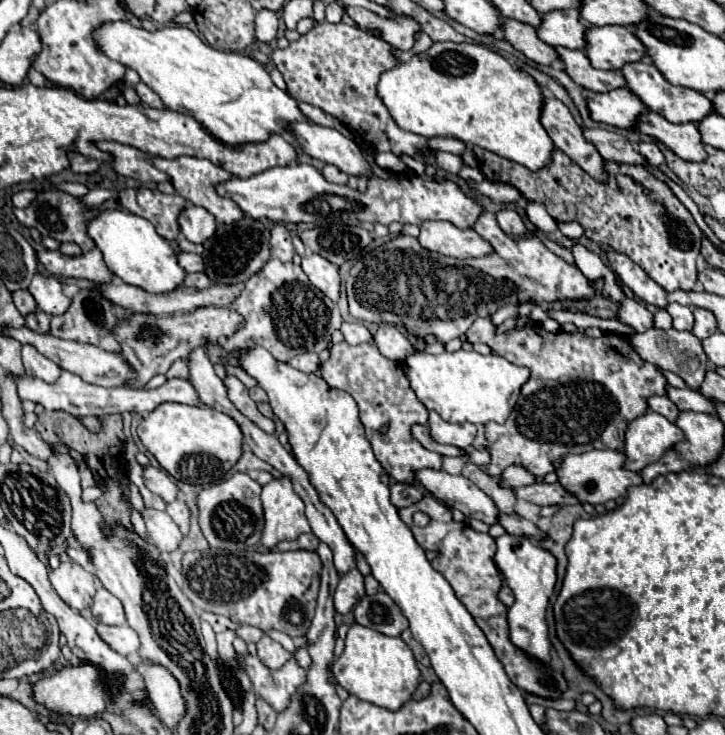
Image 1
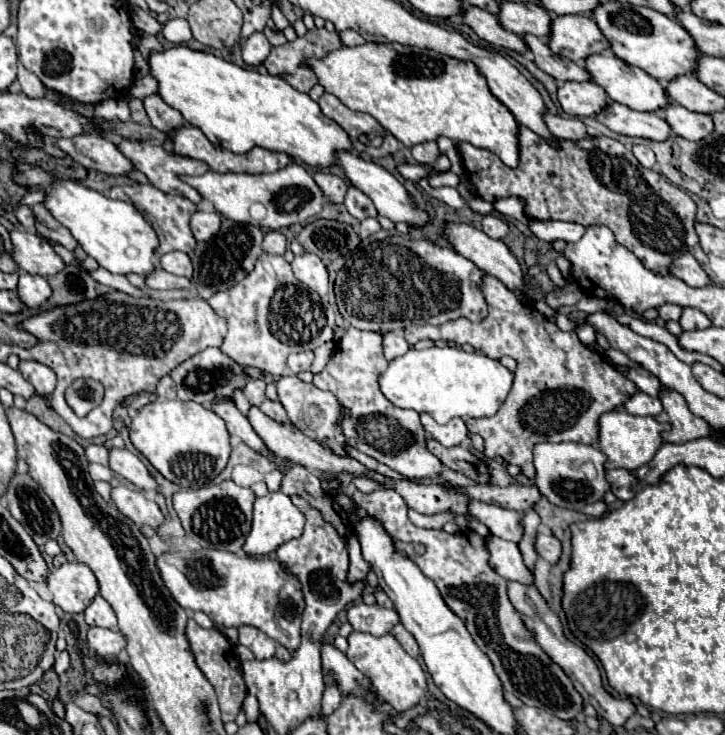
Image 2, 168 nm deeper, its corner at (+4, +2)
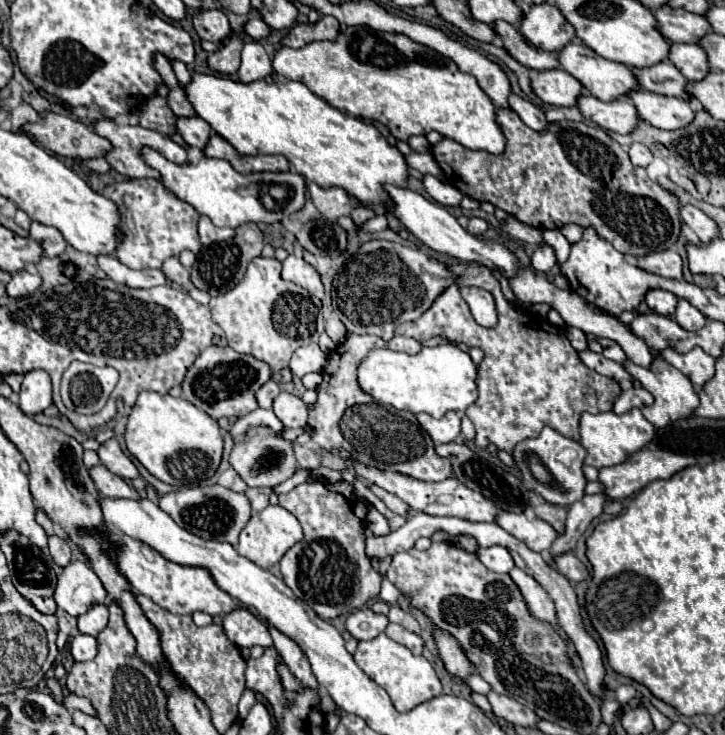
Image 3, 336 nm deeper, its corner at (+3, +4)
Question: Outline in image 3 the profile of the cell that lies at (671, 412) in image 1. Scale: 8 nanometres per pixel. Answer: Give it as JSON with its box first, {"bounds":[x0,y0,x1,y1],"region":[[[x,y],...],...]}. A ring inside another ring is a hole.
{"bounds":[612,388,654,414],"region":[[[628,388],[616,398],[612,410],[614,410],[614,414],[624,414],[630,408],[642,408],[642,406],[652,404],[652,402],[654,402],[654,398],[652,398],[652,394],[648,390],[644,390],[644,388]]]}

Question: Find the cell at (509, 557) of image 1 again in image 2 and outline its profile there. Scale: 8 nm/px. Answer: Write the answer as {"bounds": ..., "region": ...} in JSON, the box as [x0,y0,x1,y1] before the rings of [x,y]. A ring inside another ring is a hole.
{"bounds":[487,536,533,586],"region":[[[487,536],[487,548],[491,554],[489,564],[499,576],[503,576],[505,580],[517,580],[521,584],[533,586],[533,572],[525,566],[515,542],[507,542],[497,536]]]}

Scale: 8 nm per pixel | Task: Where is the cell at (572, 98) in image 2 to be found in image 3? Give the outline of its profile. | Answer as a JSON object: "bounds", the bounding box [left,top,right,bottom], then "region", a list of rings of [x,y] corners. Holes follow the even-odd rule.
{"bounds":[530,68,582,106],"region":[[[560,68],[538,72],[530,78],[532,92],[546,104],[554,106],[574,106],[576,98],[582,94],[582,84]]]}

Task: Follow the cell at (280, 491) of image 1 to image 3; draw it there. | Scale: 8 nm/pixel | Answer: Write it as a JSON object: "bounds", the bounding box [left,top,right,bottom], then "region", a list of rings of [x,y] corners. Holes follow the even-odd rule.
{"bounds":[238,506,302,570],"region":[[[268,506],[262,512],[254,512],[244,530],[240,532],[240,542],[238,542],[238,554],[246,556],[260,568],[268,570],[274,564],[280,562],[280,558],[286,554],[290,546],[302,540],[302,528],[300,522],[282,506]]]}

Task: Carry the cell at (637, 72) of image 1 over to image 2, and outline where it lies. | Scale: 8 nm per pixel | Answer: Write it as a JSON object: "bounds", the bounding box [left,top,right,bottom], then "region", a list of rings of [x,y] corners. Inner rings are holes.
{"bounds":[585,50,671,112],"region":[[[609,50],[589,56],[585,60],[585,68],[591,72],[591,80],[595,84],[603,86],[613,102],[625,104],[639,112],[659,112],[661,108],[665,108],[665,104],[671,104],[671,100],[669,100],[669,96],[665,96],[665,88],[659,80],[655,80],[653,76],[649,76],[645,70],[641,70],[637,66],[625,64],[621,58],[613,56],[613,52],[609,52]]]}

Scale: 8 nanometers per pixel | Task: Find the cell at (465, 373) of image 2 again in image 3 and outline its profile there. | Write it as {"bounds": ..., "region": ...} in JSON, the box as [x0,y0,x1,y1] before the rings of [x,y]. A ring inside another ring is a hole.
{"bounds":[358,344,478,418],"region":[[[452,344],[422,348],[414,356],[388,348],[370,350],[358,366],[358,384],[362,392],[370,394],[382,406],[394,406],[412,414],[426,412],[434,418],[444,416],[448,410],[464,412],[478,398],[476,366],[466,352]]]}

